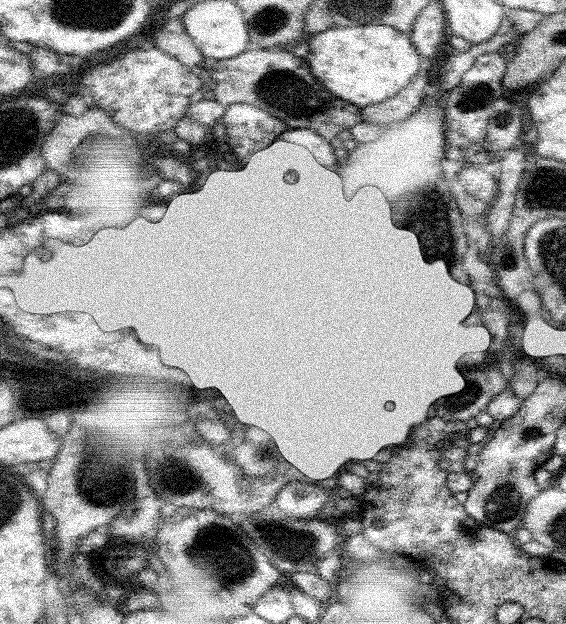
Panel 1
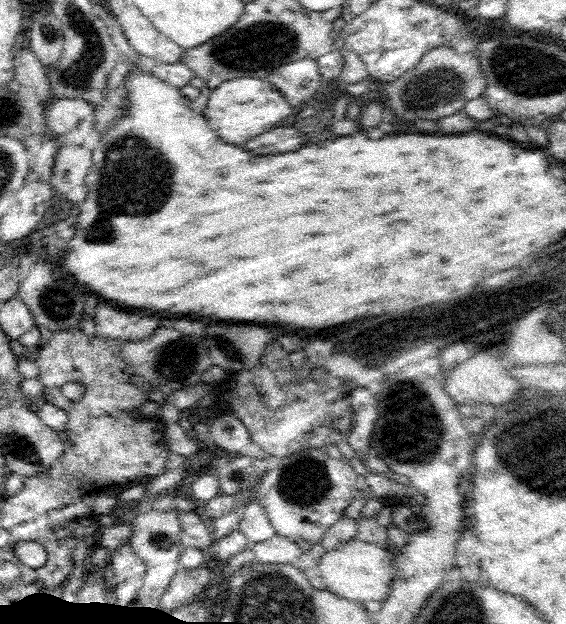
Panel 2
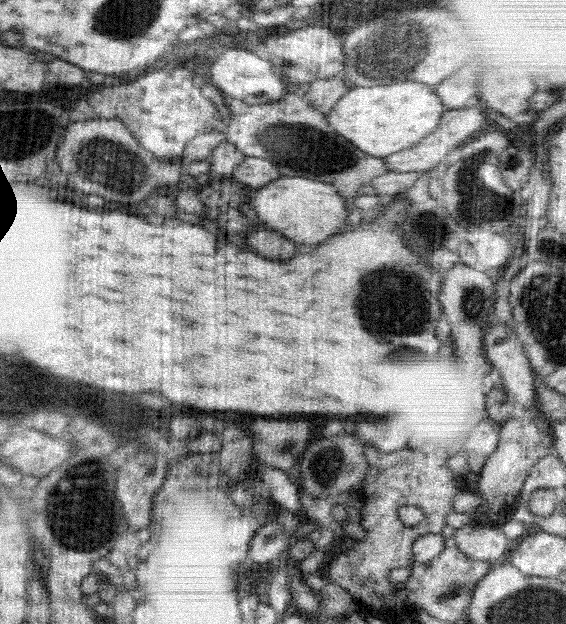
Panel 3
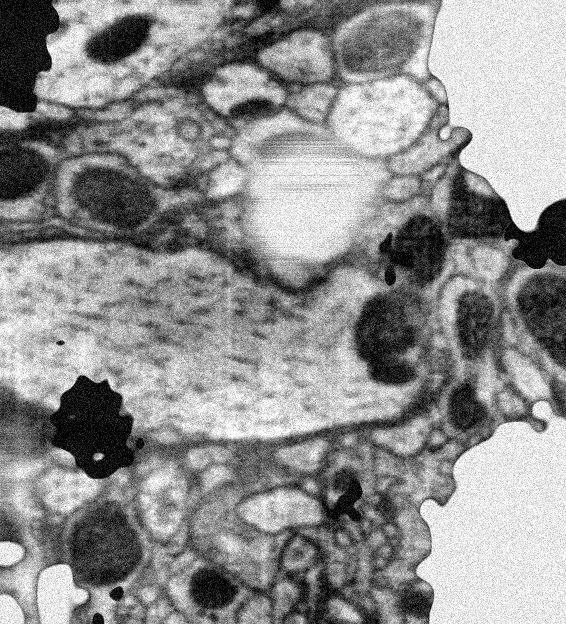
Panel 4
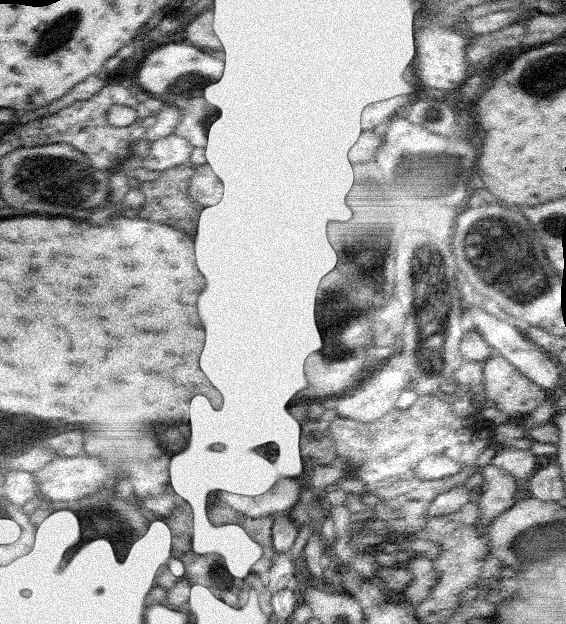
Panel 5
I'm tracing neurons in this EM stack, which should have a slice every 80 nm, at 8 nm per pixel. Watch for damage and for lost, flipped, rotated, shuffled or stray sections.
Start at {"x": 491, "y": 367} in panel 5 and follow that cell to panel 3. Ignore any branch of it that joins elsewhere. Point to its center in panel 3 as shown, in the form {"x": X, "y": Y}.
{"x": 519, "y": 445}

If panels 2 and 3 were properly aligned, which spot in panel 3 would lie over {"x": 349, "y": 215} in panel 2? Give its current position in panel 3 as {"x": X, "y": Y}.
{"x": 177, "y": 304}

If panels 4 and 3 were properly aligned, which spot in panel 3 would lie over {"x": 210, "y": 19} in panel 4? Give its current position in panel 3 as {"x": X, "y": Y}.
{"x": 226, "y": 1}

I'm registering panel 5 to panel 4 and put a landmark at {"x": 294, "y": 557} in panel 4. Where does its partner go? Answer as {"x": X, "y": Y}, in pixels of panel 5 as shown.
{"x": 278, "y": 540}

